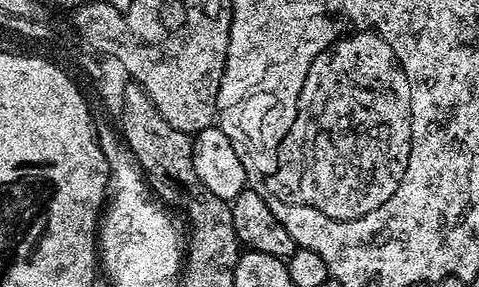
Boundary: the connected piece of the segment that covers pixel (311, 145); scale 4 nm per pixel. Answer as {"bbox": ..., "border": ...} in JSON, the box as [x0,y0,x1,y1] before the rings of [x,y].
{"bbox":[265,30,411,220],"border":[[[355,30],[352,36],[347,36],[344,40],[336,39],[330,48],[326,48],[321,54],[317,54],[317,58],[309,66],[309,74],[305,78],[305,86],[301,90],[297,118],[293,122],[289,134],[285,134],[285,138],[280,142],[278,151],[279,158],[275,172],[266,177],[265,180],[265,184],[267,184],[267,188],[265,187],[266,193],[274,199],[313,206],[317,210],[321,210],[321,214],[325,214],[334,220],[356,220],[365,214],[369,214],[369,210],[377,210],[377,206],[389,202],[389,198],[393,198],[401,178],[405,178],[405,166],[409,166],[409,154],[411,153],[411,85],[408,84],[405,78],[405,70],[393,54],[389,42],[385,42],[385,38],[381,38],[376,32],[370,30]]]}

